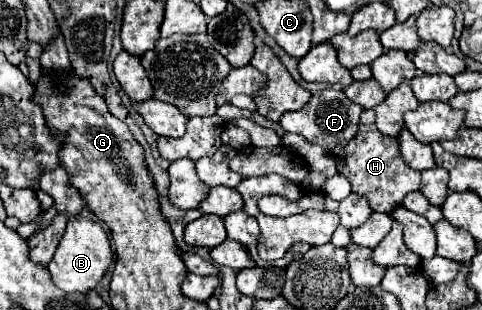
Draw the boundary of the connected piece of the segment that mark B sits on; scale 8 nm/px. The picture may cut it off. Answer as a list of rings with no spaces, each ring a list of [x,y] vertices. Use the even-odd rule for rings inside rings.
[[[77,216],[67,222],[65,236],[61,238],[57,252],[47,268],[49,268],[53,284],[57,288],[61,288],[65,292],[87,294],[89,290],[93,290],[101,282],[101,278],[105,276],[111,262],[113,262],[113,252],[111,252],[111,244],[109,244],[105,230],[97,222],[87,220],[83,216]]]

